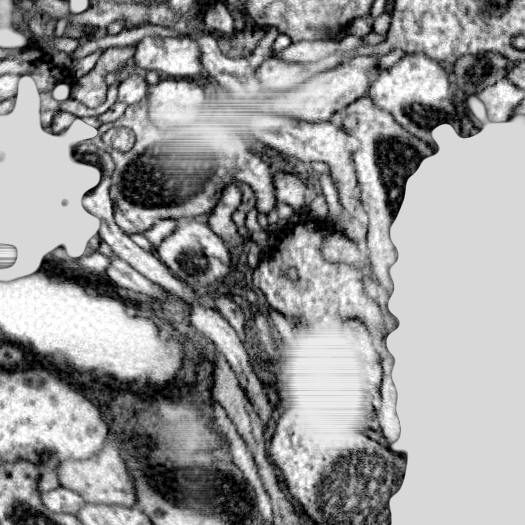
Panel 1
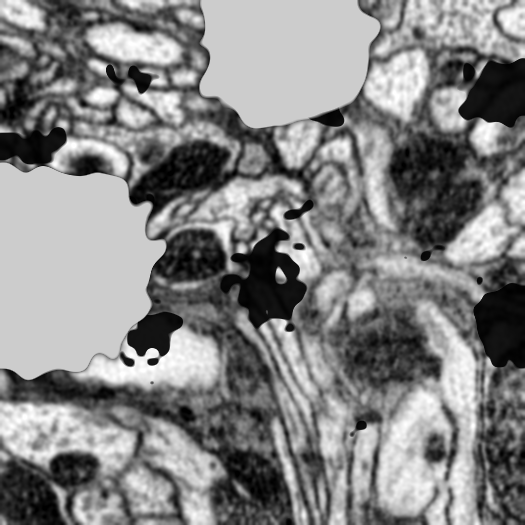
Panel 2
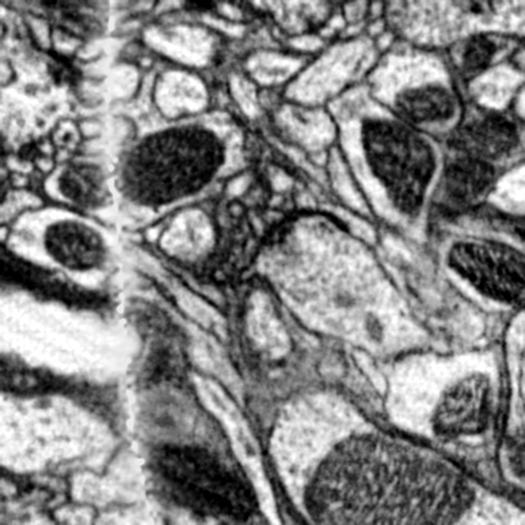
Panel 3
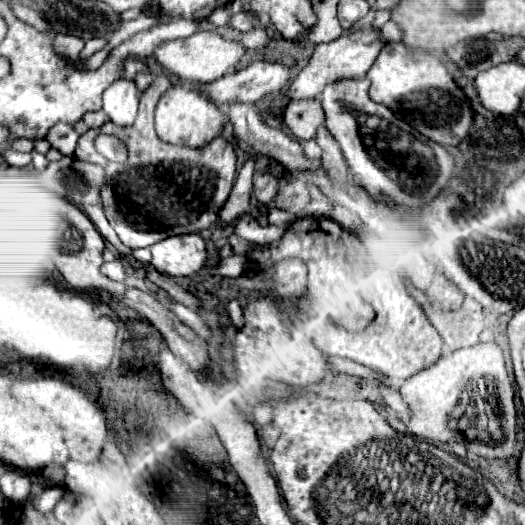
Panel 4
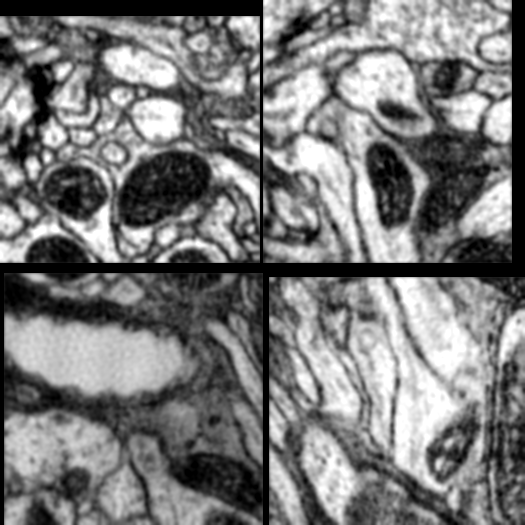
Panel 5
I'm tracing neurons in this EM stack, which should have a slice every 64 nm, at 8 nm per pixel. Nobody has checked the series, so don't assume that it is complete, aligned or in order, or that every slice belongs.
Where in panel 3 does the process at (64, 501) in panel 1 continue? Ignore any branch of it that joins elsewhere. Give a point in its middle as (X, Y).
(75, 516)

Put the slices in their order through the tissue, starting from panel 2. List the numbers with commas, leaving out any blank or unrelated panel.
2, 5, 1, 3, 4

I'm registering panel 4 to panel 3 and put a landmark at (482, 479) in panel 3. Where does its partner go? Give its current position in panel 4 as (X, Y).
(495, 493)

